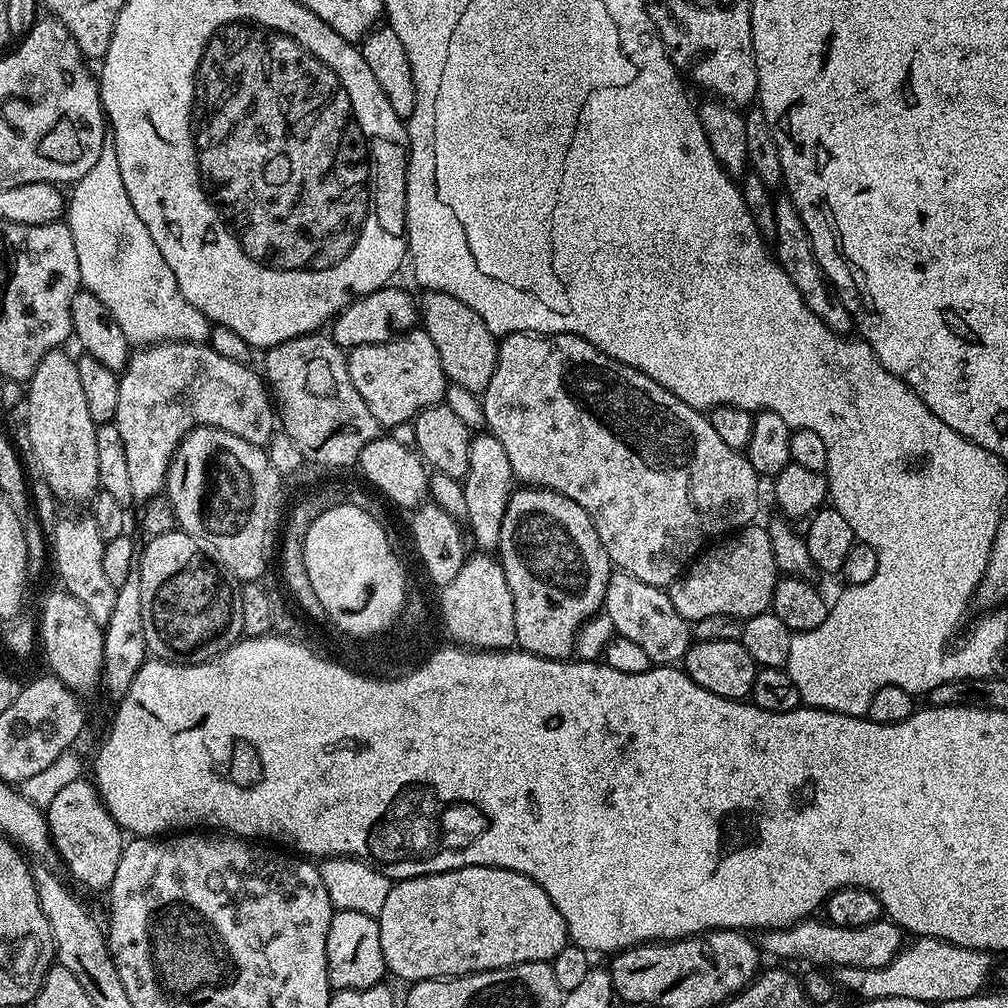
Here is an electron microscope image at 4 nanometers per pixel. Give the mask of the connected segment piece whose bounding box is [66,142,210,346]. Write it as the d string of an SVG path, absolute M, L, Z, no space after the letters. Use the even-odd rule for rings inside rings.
M106 142L98 162L71 185L66 200L66 223L78 250L78 270L83 291L94 294L114 314L129 345L165 344L171 340L185 340L202 344L209 339L210 321L178 290L178 282L162 258L162 250L150 238L150 230L130 202L118 170L116 146Z

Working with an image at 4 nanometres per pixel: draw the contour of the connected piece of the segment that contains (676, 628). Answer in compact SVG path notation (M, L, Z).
M613 571L606 586L602 610L610 614L616 634L632 639L652 659L653 665L679 665L694 642L689 621L684 620L678 610L674 610L674 602L670 602L667 591L650 586L625 572Z

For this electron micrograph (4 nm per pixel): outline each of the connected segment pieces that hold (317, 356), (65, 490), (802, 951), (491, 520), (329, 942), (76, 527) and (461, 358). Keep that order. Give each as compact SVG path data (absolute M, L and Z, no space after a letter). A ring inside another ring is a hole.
M312 333L288 339L276 347L267 349L265 356L264 376L278 407L281 427L294 442L298 443L305 461L324 464L328 468L340 468L351 463L353 465L369 442L379 437L380 425L350 379L345 351L337 347L331 337Z
M64 350L48 352L26 384L28 444L38 460L40 476L60 500L91 501L100 488L96 425L90 418L75 359Z
M809 918L800 921L799 924L792 924L788 928L774 928L763 933L764 937L759 937L758 944L765 953L777 956L777 961L788 962L784 960L809 960L812 966L828 966L832 964L836 968L845 968L846 966L858 966L859 968L881 968L890 963L893 958L900 953L900 949L905 947L906 933L903 928L892 923L887 918L881 918L870 922L866 926L851 928L850 926L838 926L831 922L825 922L823 919Z
M491 434L473 435L470 442L470 466L467 474L464 475L462 487L464 487L464 512L468 515L468 528L472 531L472 536L476 539L477 546L480 547L477 549L495 549L500 542L502 518L506 514L508 499L510 499L514 491L514 477L510 466L510 458L506 458L506 449L503 448L502 442L498 442L498 438L494 438Z
M337 911L330 922L330 934L326 934L326 970L328 981L336 990L360 990L381 983L386 969L379 919L357 912Z
M91 515L64 516L56 525L50 528L50 546L52 542L52 556L56 559L56 572L60 575L63 591L69 592L86 610L90 618L100 625L110 622L110 613L114 610L116 587L110 578L106 578L106 569L102 567L102 550L104 539L98 534L98 526Z
M428 290L423 295L424 297L419 297L418 300L418 316L422 321L422 330L430 334L430 342L438 346L438 358L442 358L445 377L451 383L466 386L466 390L483 393L490 378L494 378L494 366L498 362L498 337L490 330L490 326L486 326L486 322L482 322L482 318L478 318L478 314L474 314L474 310L470 310L470 306L466 306L466 302L454 298L454 294Z

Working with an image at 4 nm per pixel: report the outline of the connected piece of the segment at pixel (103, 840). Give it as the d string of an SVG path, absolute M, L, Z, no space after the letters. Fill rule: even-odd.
M88 778L70 782L54 797L54 802L48 804L46 815L52 845L55 846L56 855L62 864L64 860L69 874L88 888L107 890L114 882L126 836L101 800L95 783Z

